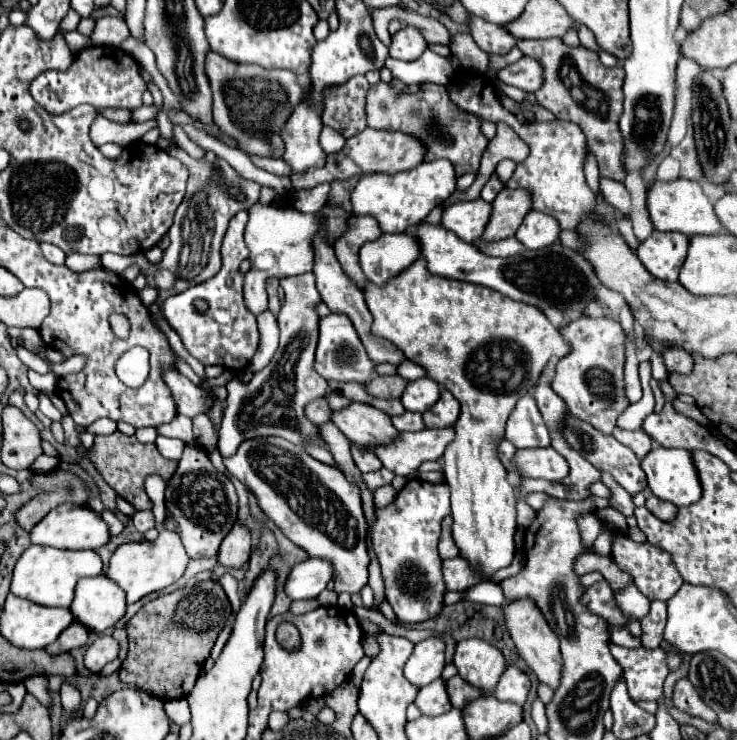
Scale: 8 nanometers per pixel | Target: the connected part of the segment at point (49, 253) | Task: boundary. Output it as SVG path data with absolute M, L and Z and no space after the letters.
M41 243L41 249L43 249L43 255L51 261L51 263L55 263L55 265L63 265L65 263L65 253L59 249L59 247L55 247L55 245L51 245L51 243Z

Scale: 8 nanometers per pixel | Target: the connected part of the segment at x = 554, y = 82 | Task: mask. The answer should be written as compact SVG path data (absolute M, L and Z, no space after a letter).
M561 37L555 39L537 39L537 41L517 41L517 47L523 51L523 55L535 57L543 69L545 69L545 83L539 91L535 91L535 97L539 105L549 109L557 119L573 121L577 123L585 137L589 151L597 157L599 171L607 179L623 181L627 173L623 173L621 167L621 153L623 153L623 141L619 133L619 117L623 111L623 67L603 67L599 63L599 57L595 51L579 47L569 47L563 43Z

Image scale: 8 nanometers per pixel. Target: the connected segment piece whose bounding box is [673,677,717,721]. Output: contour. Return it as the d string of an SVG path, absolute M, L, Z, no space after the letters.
M683 677L675 683L675 687L673 687L673 705L679 711L689 713L693 717L701 717L705 721L717 721L715 713L701 701L701 697L697 695L691 681L687 681L687 677Z

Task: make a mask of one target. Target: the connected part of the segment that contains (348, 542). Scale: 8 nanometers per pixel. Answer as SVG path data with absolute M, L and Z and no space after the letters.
M255 437L239 445L237 453L223 461L257 499L263 513L309 557L325 559L333 565L337 593L355 593L367 583L367 523L361 509L359 489L331 465L305 453L303 447L281 437Z

